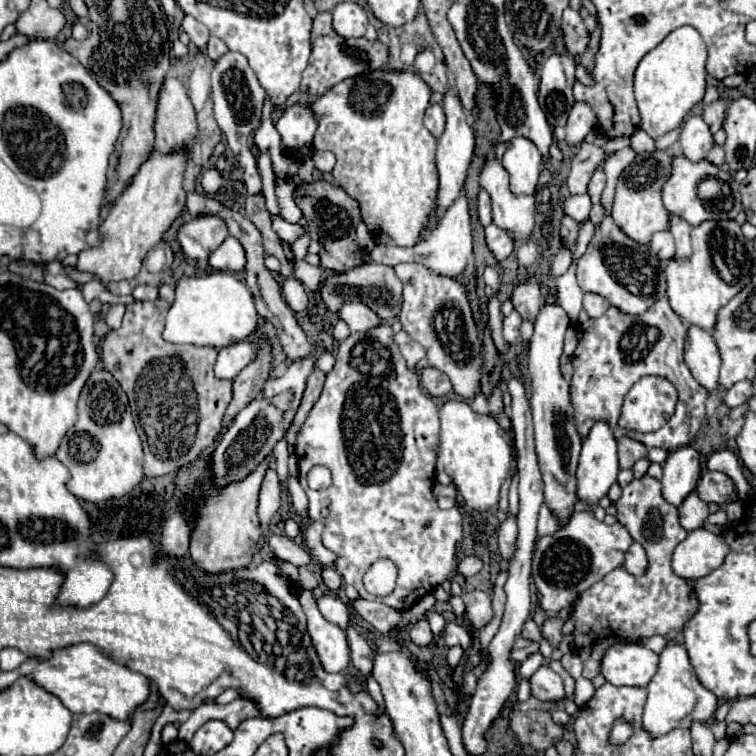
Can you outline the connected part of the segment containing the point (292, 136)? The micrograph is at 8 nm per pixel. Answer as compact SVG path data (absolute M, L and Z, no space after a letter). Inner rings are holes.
M307 104L289 106L277 120L277 132L281 134L283 148L289 156L293 156L301 146L313 142L315 130L317 118L313 116L313 112L309 112Z

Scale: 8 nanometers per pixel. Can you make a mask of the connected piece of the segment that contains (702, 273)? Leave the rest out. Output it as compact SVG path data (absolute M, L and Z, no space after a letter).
M735 220L705 222L693 228L693 256L669 260L667 274L667 298L671 308L693 326L713 330L717 324L717 310L725 306L735 294L739 294L753 276L753 240L747 240L741 226Z

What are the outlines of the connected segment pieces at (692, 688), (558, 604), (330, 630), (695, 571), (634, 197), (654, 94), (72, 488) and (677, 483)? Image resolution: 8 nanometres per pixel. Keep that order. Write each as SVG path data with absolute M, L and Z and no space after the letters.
M669 642L661 650L657 674L651 678L647 690L649 690L649 696L647 696L647 704L645 704L645 712L643 712L643 728L651 736L663 736L665 732L669 732L673 728L689 728L689 724L693 720L707 722L717 710L715 694L701 686L701 682L697 680L697 676L693 672L691 662L689 662L687 650L677 642L673 642L673 644Z
M575 512L567 528L557 530L553 536L541 538L533 554L533 580L543 596L541 608L549 614L557 614L561 608L571 606L581 592L591 588L611 570L623 566L625 552L631 542L633 538L623 524L615 522L607 526L587 512Z
M301 590L299 602L303 606L303 612L307 618L307 630L311 634L313 646L319 654L323 668L327 672L347 670L351 658L349 658L349 646L347 646L345 632L337 624L331 624L321 616L311 590Z
M699 528L675 548L673 570L685 580L699 580L717 570L727 556L727 544L717 534Z
M669 150L645 152L645 154L639 154L619 176L611 216L613 216L613 222L631 240L639 244L649 244L653 232L669 228L669 212L663 206L661 190L671 176L671 162L673 162L673 154Z
M681 26L639 62L635 72L635 100L641 114L641 128L651 138L659 138L679 128L693 106L703 100L707 88L705 60L707 48L699 32L693 26Z
M97 368L85 382L79 396L79 420L65 434L55 456L71 474L67 490L85 502L121 498L143 480L143 448L127 394L105 368Z
M681 446L673 450L663 464L661 494L663 498L679 506L697 486L699 480L699 452L693 446Z

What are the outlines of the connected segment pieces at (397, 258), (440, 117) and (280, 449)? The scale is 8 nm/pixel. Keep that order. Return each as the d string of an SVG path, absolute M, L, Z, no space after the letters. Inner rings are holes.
M465 196L457 198L453 202L453 206L449 206L445 210L445 214L437 222L437 226L429 232L429 236L425 240L421 240L417 246L399 248L399 246L391 246L391 244L377 244L369 256L371 256L371 260L375 260L379 264L387 264L387 266L393 266L397 262L419 262L439 276L447 276L447 278L461 276L471 258L471 220L469 220L467 198Z
M431 104L425 112L425 128L435 136L435 138L441 138L443 130L445 130L445 114L443 114L443 108L441 104Z
M285 438L280 440L276 444L272 454L276 460L276 471L280 478L280 488L281 488L281 490L283 490L284 482L290 476L289 468L288 468L288 458L289 458L290 454L288 452L288 444L287 444Z

